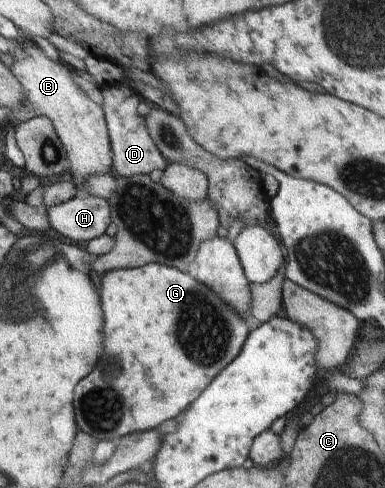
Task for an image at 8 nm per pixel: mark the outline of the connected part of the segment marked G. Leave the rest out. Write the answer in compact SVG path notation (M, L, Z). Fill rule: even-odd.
M148 264L141 268L112 270L101 278L101 283L101 307L106 316L106 333L110 337L106 337L106 353L102 353L102 361L98 363L98 369L90 377L86 377L86 381L82 381L82 385L78 385L78 393L76 393L76 417L78 417L79 429L99 440L118 441L130 434L158 429L164 421L170 421L174 417L180 419L182 413L185 413L205 392L217 375L240 355L249 333L255 325L240 317L235 309L232 309L217 293L214 293L213 289L198 281L196 277L164 264Z

